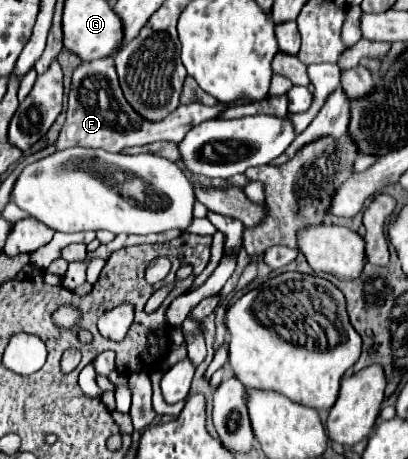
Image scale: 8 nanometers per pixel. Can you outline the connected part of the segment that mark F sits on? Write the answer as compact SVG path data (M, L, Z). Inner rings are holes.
M98 59L98 61L86 61L82 63L72 77L72 89L70 89L70 101L68 101L68 117L60 131L60 137L56 141L56 149L68 149L74 145L80 147L96 147L106 149L112 153L118 153L132 145L148 145L154 141L182 141L182 137L192 129L194 125L202 121L216 119L222 111L226 111L228 105L214 105L206 107L202 103L190 103L180 105L174 113L170 113L164 121L150 123L142 119L124 99L122 89L118 85L114 59Z

